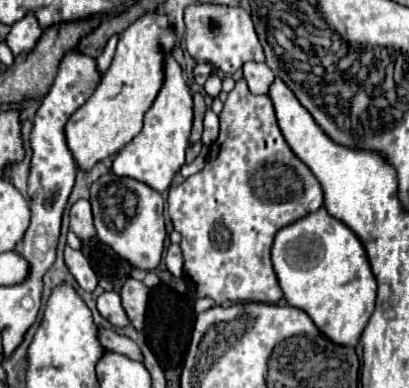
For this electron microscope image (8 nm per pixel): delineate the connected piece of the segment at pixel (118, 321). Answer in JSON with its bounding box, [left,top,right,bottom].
[98,291,130,329]

